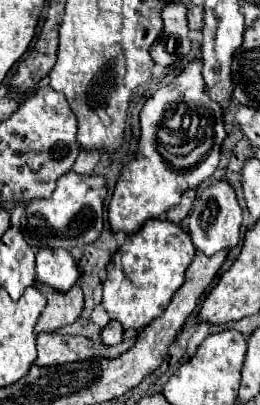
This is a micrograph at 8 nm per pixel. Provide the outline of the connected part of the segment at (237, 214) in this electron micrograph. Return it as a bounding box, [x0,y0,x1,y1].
[189,180,241,256]

